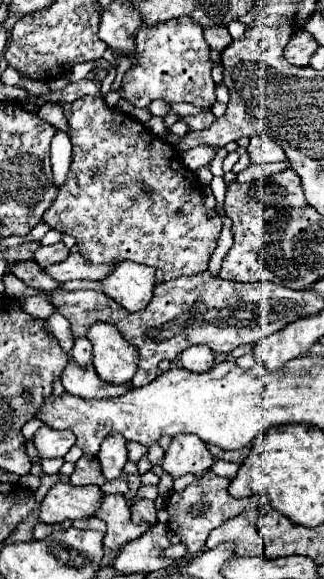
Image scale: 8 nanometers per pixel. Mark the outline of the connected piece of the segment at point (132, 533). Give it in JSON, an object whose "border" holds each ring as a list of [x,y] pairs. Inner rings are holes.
{"border":[[[121,493],[105,495],[103,505],[99,509],[99,519],[107,523],[103,545],[113,551],[121,551],[129,541],[141,537],[145,531],[151,529],[151,525],[133,523],[129,519],[129,507]]]}

